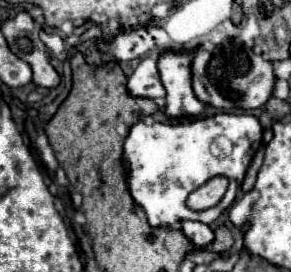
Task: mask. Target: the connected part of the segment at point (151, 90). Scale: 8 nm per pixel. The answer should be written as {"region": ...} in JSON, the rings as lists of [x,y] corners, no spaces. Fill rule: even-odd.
{"region":[[[151,56],[143,58],[141,64],[135,68],[135,72],[127,82],[127,90],[129,94],[141,96],[141,98],[151,98],[151,100],[165,98],[165,88],[159,78],[157,62]]]}

